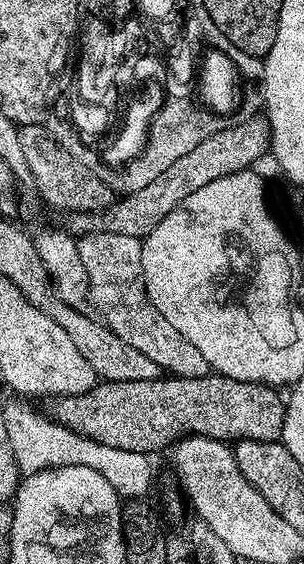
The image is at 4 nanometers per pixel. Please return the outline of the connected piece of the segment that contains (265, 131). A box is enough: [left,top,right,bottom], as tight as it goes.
[65,118,270,238]

